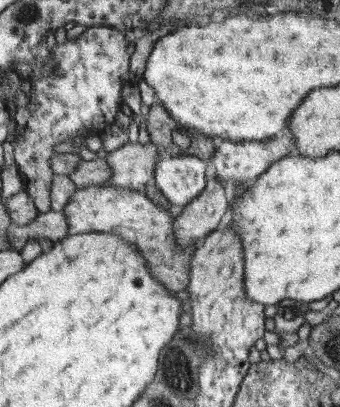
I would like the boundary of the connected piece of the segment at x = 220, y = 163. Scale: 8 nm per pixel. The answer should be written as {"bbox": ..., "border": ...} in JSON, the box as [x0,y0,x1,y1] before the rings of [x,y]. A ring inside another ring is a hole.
{"bbox":[208,129,298,198],"border":[[[284,129],[278,134],[270,136],[262,141],[230,142],[223,140],[218,142],[214,154],[208,160],[212,165],[212,174],[222,183],[225,195],[232,198],[234,187],[240,187],[242,183],[254,181],[262,172],[268,170],[274,162],[291,155],[298,141],[290,133],[290,129]]]}

